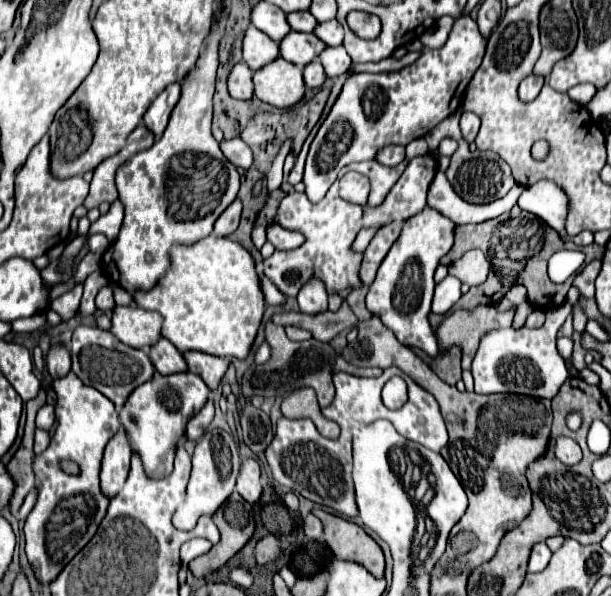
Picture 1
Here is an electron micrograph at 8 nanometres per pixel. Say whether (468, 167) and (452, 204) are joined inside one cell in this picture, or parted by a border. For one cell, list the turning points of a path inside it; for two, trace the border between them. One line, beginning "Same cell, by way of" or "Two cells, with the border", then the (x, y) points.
Two cells, with the border (445, 173), (454, 191), (464, 201), (476, 205), (490, 204), (505, 197), (515, 184)

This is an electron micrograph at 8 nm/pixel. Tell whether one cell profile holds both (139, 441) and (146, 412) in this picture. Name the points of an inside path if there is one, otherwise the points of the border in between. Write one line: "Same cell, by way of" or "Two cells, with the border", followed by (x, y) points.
Same cell, by way of (144, 427)

